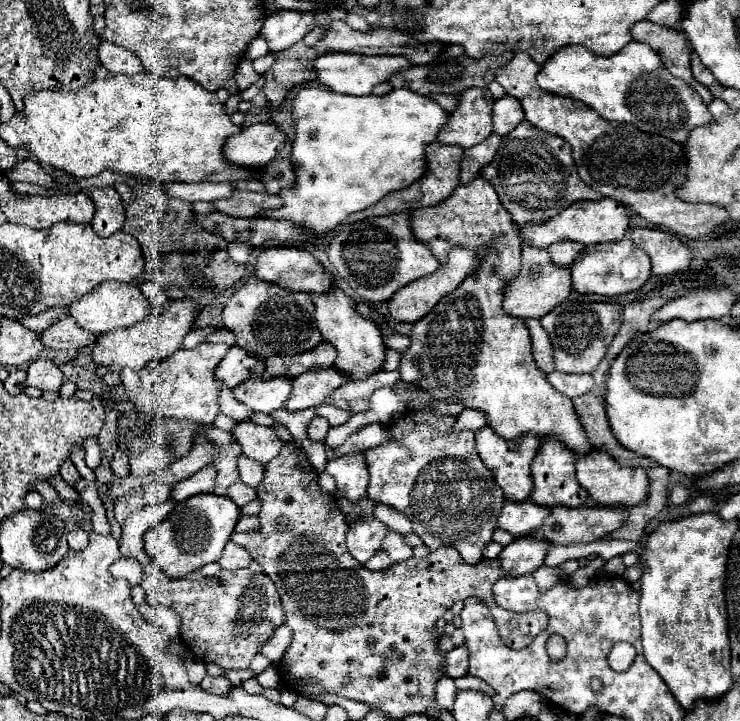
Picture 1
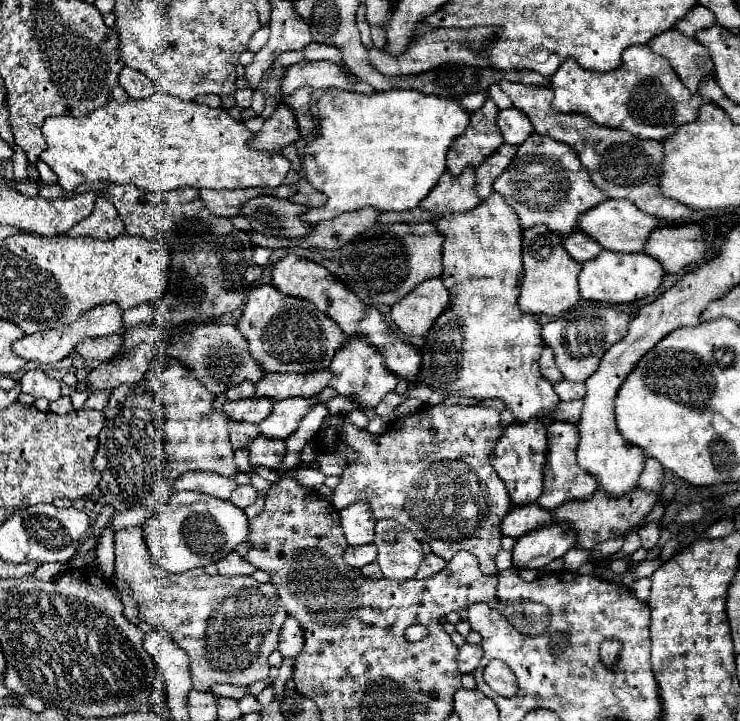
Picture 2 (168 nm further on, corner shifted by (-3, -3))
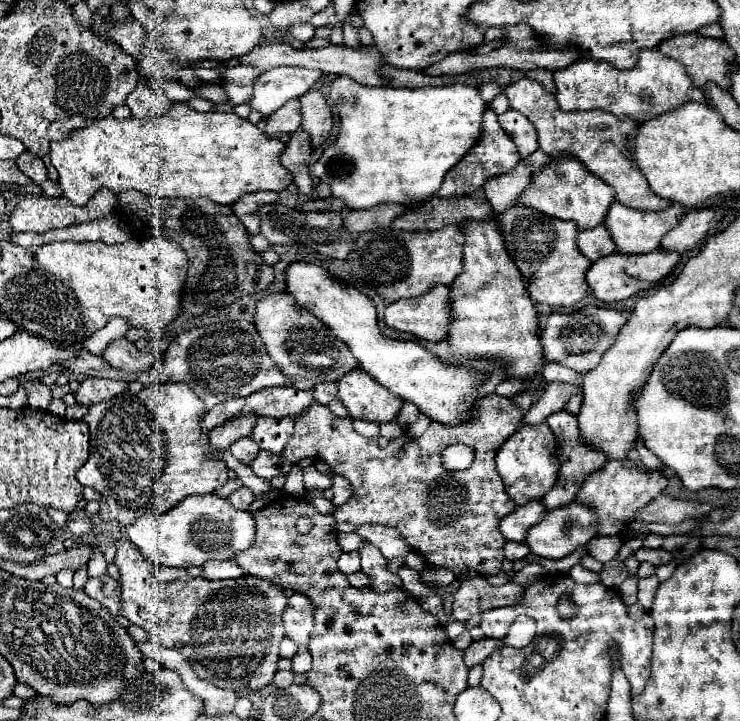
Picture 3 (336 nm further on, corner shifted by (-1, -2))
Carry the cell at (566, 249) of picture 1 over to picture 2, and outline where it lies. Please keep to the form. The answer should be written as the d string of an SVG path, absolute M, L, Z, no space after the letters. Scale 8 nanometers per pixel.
M575 231L575 233L571 233L571 235L565 235L565 237L563 237L563 247L565 247L565 251L567 251L575 261L579 261L579 263L589 261L589 259L597 257L597 255L603 251L601 245L599 245L599 249L597 249L597 243L591 241L591 239L589 239L587 235L583 235L581 231Z

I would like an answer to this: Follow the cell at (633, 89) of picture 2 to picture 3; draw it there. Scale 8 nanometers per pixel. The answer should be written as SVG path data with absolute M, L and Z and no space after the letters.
M643 50L639 54L639 62L631 70L617 70L609 66L609 62L589 62L583 58L565 70L555 72L557 86L557 102L561 110L595 110L601 108L615 116L629 116L637 122L651 120L685 102L703 102L703 92L693 84L685 68L673 60L663 56L657 50Z

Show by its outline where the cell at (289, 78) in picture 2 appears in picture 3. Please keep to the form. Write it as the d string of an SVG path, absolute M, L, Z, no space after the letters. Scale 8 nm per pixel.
M273 68L255 78L249 106L259 114L269 116L279 110L287 100L299 98L301 94L311 90L313 82L317 82L319 78L319 70Z

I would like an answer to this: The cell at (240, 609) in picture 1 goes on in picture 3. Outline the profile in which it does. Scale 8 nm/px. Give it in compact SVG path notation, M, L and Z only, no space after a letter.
M117 540L117 556L115 564L121 572L121 608L119 614L125 616L131 624L147 630L147 634L159 640L167 648L181 650L181 642L187 646L195 646L207 650L205 660L193 660L193 668L199 678L219 686L231 688L233 692L253 690L259 692L273 682L279 662L279 642L285 636L281 614L287 606L285 590L273 582L261 578L233 578L233 580L205 580L205 578L191 578L185 570L157 566L147 562L141 552L127 540Z

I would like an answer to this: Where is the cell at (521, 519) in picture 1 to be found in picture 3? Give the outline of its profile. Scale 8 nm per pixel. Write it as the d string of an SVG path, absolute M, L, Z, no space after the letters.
M527 502L525 506L515 508L513 514L505 516L499 524L499 530L507 540L525 542L527 530L533 524L541 522L541 518L545 518L545 514L547 514L547 510L545 510L543 502Z

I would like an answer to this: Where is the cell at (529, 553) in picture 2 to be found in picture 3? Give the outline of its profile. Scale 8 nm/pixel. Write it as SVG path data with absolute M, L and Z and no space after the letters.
M571 502L569 506L563 506L561 510L549 510L547 516L529 530L527 546L537 556L559 560L575 552L579 546L585 546L593 536L597 536L597 522L593 522L593 514L589 514L585 506L577 506L577 502Z

